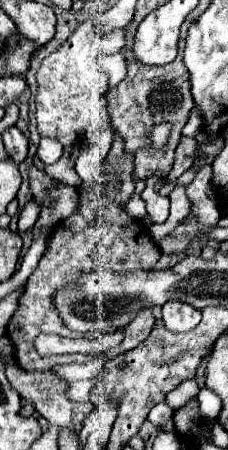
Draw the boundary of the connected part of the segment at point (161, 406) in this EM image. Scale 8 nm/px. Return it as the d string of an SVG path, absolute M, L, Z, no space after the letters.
M161 401L161 403L157 403L157 405L149 411L149 421L151 421L155 427L159 427L159 425L163 423L163 419L167 419L169 415L173 415L173 411L169 409L169 405L167 405L165 401Z

